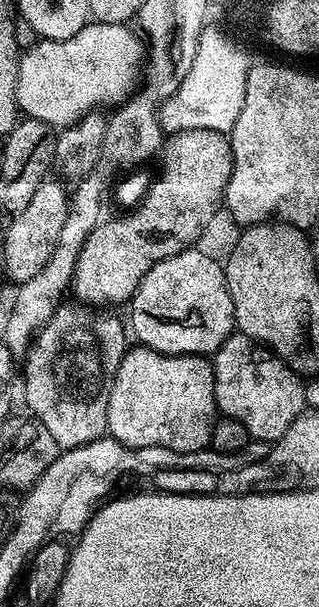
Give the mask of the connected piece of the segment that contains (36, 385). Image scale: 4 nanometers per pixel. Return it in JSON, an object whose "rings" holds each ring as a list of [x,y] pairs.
{"rings":[[[62,303],[54,311],[54,315],[49,319],[36,335],[35,341],[28,348],[24,365],[24,401],[28,404],[27,412],[35,417],[37,421],[42,423],[42,427],[46,427],[46,431],[50,431],[50,435],[54,435],[54,443],[58,443],[61,450],[77,449],[91,441],[99,441],[101,437],[108,433],[108,392],[112,389],[112,380],[116,374],[116,369],[120,365],[126,352],[126,344],[124,345],[124,333],[126,337],[126,325],[119,321],[116,317],[110,317],[109,312],[93,311],[88,307],[81,307],[79,304]]]}

